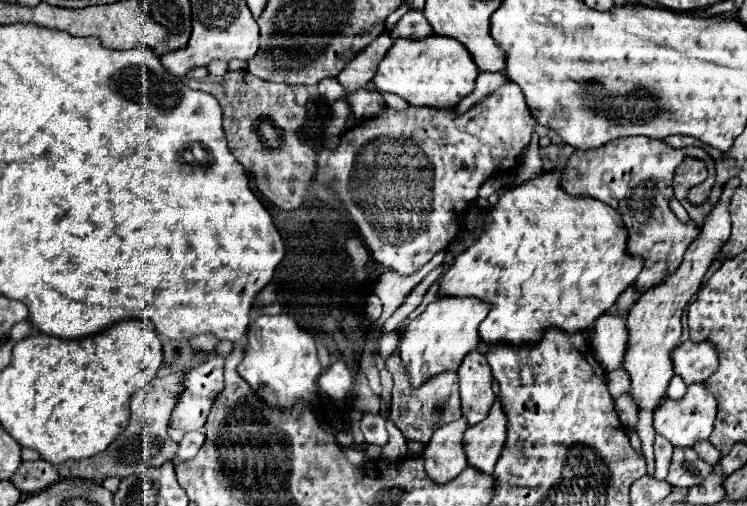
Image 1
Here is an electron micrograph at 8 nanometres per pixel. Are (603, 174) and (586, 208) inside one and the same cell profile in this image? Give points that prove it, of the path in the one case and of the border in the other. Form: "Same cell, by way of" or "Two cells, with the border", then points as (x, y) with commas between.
Two cells, with the border (565, 190), (566, 194), (571, 194), (575, 197), (584, 195), (598, 199), (613, 207), (614, 210), (617, 210)

